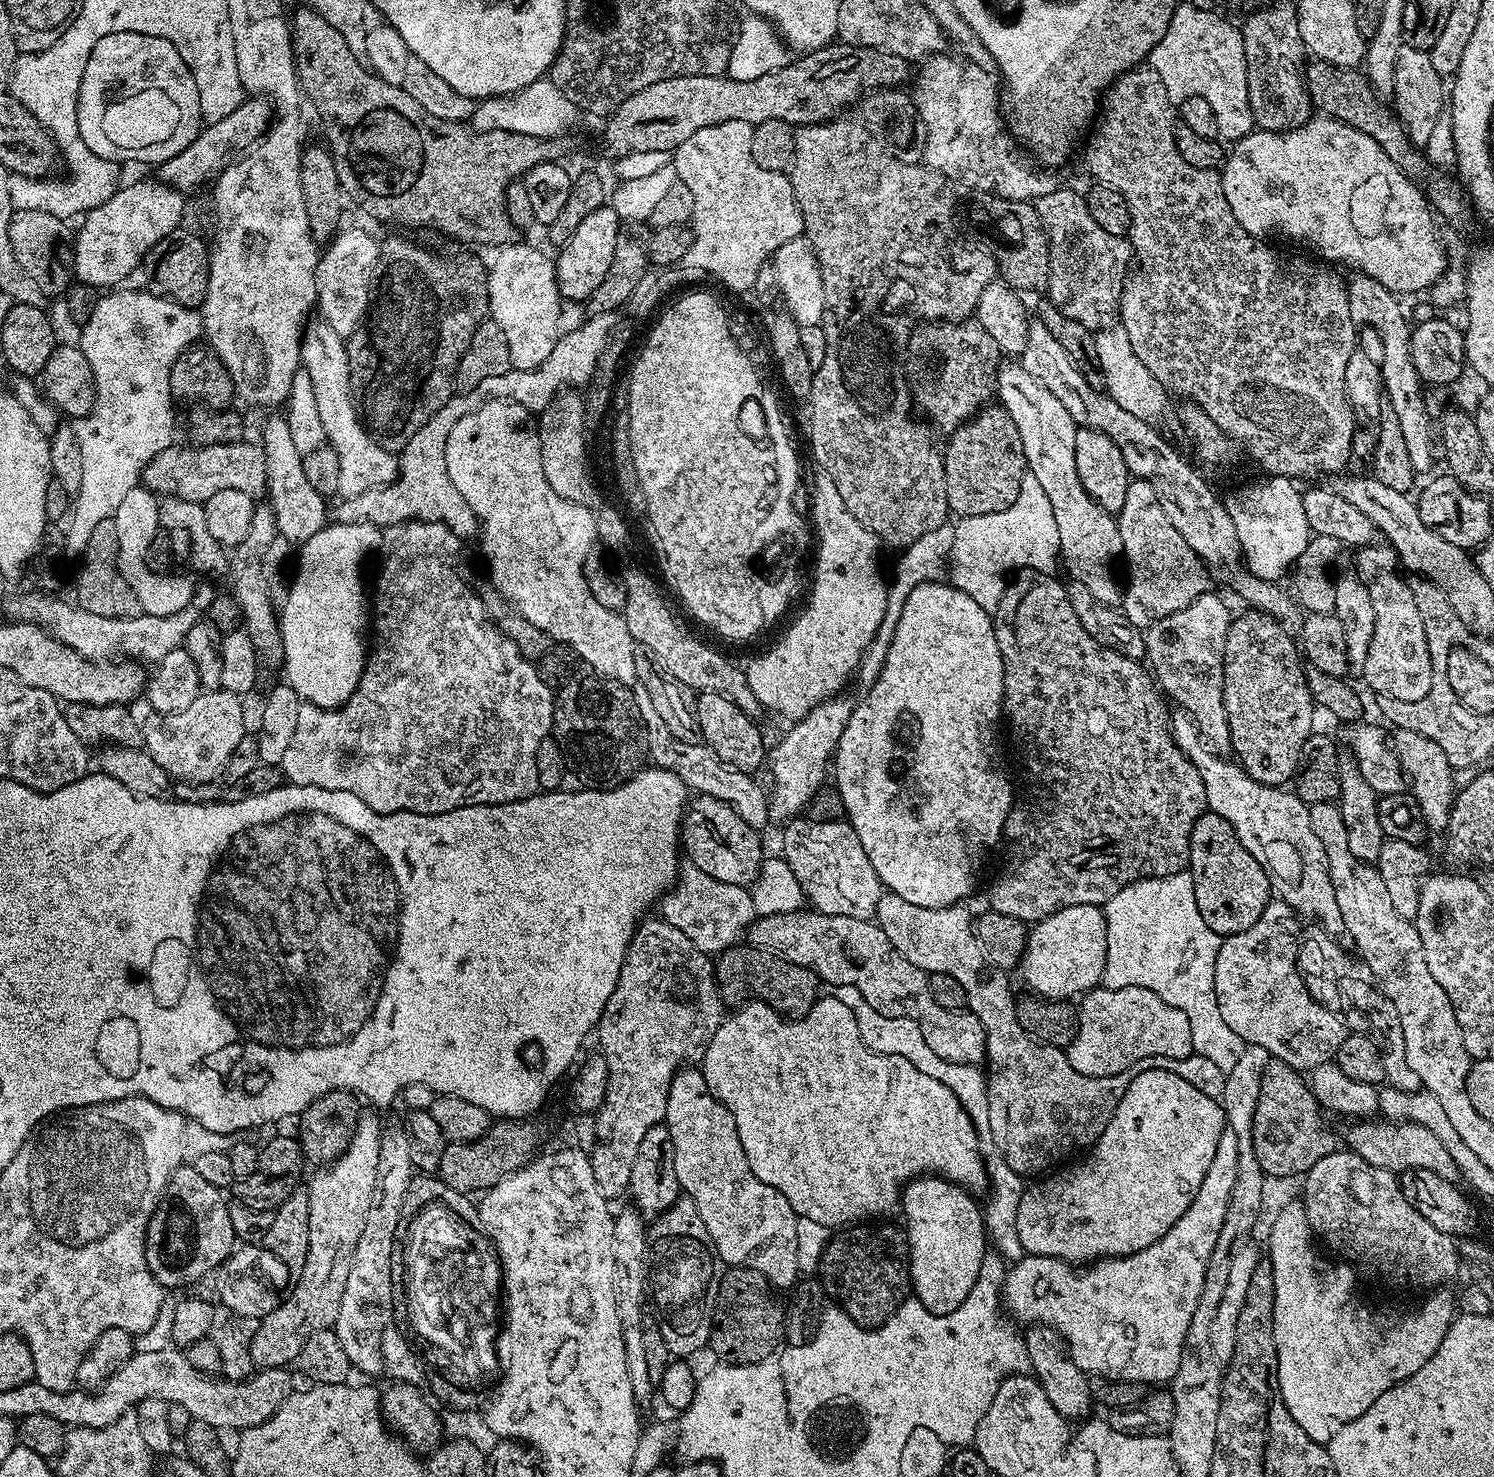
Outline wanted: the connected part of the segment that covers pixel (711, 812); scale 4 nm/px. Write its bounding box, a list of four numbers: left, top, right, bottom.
[682,795,766,888]

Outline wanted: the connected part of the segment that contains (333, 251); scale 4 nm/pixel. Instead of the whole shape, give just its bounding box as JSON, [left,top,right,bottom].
[316,228,382,335]

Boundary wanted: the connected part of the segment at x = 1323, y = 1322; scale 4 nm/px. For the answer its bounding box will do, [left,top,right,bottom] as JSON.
[1266,1203,1458,1445]

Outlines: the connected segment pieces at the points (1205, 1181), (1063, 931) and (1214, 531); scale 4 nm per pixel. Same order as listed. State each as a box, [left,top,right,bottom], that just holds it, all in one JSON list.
[[1002,1131,1238,1386],[1018,904,1106,1001],[1018,319,1302,629]]

